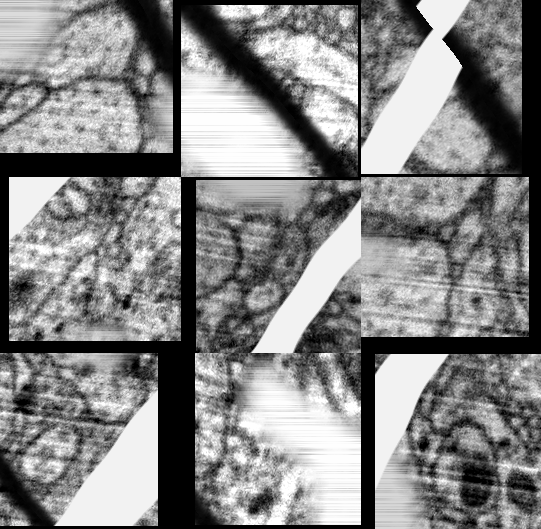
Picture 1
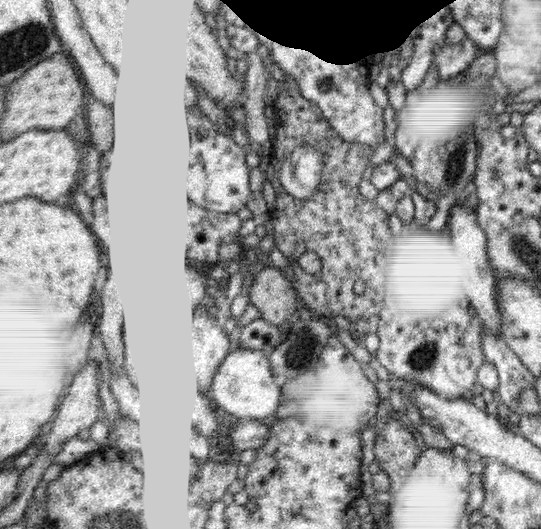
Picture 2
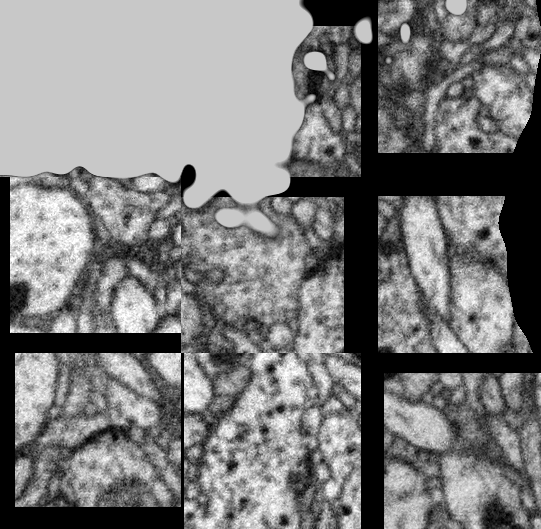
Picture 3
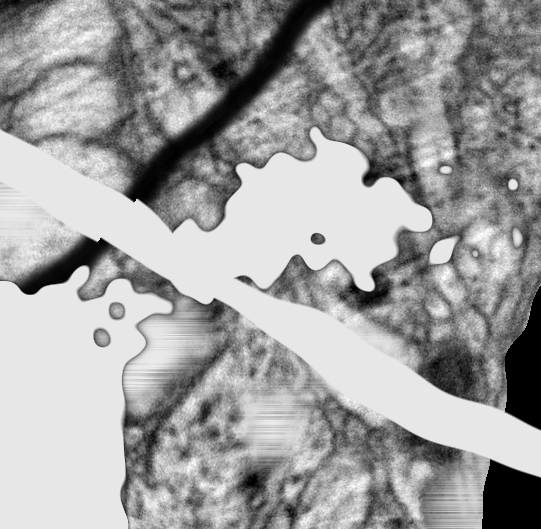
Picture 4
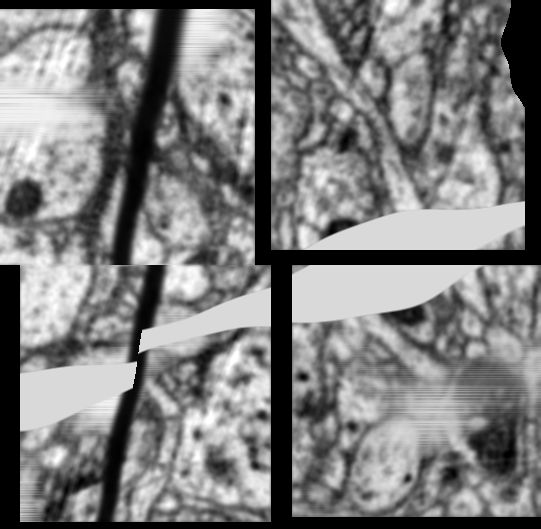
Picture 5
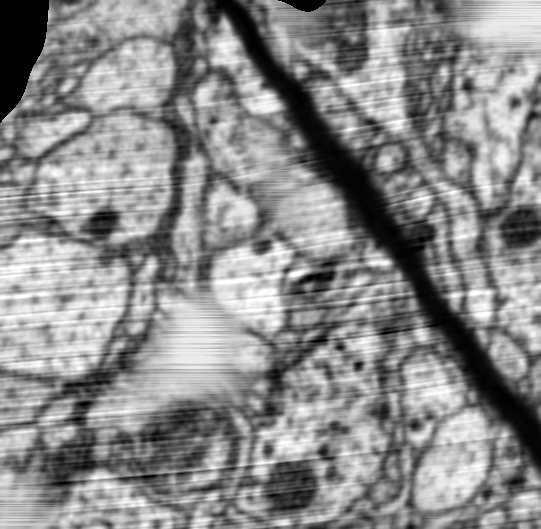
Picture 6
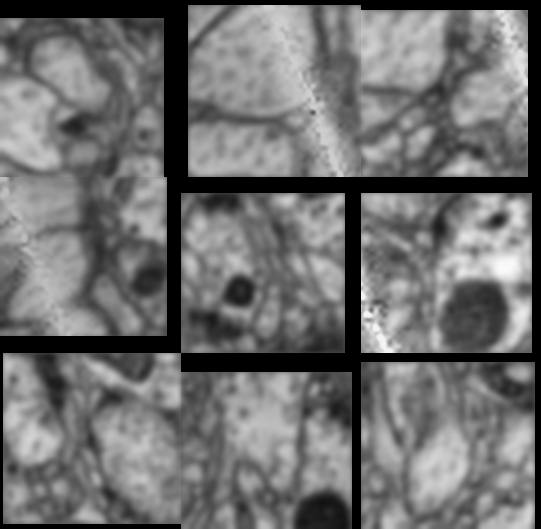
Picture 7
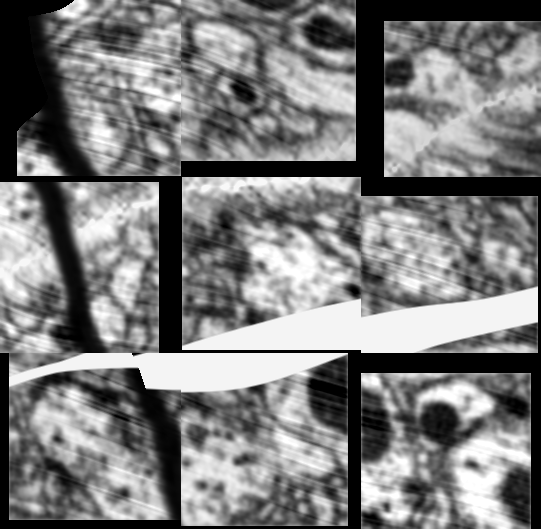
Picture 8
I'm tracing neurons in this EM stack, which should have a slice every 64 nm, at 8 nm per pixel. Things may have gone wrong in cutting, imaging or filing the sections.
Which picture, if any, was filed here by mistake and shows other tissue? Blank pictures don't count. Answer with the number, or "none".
8

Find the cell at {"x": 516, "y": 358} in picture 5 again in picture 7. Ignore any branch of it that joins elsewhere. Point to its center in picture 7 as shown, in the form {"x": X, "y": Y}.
{"x": 334, "y": 283}

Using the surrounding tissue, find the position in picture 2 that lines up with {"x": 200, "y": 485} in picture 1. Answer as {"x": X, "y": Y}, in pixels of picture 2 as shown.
{"x": 365, "y": 336}

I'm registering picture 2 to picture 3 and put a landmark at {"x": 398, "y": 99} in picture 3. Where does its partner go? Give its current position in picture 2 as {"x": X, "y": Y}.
{"x": 449, "y": 140}

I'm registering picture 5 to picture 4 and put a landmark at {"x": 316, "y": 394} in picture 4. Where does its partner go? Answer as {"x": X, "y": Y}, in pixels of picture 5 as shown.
{"x": 376, "y": 353}

